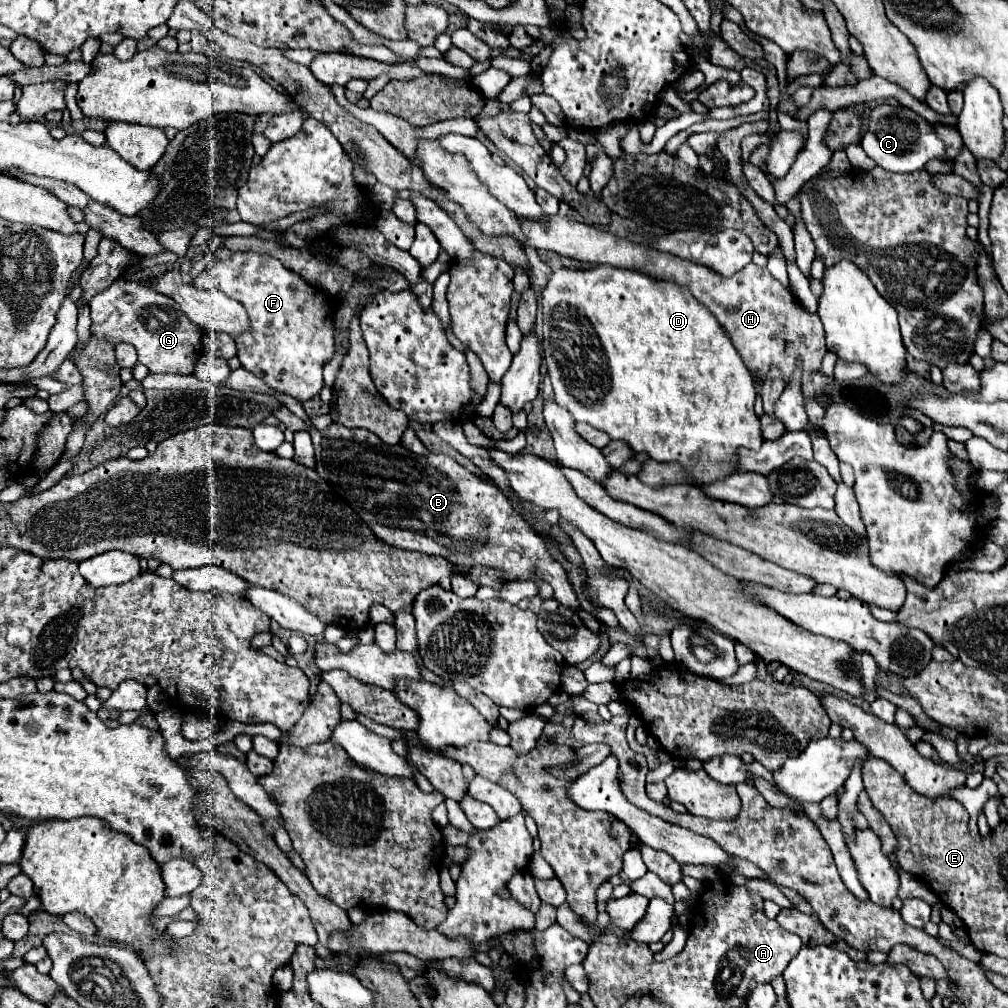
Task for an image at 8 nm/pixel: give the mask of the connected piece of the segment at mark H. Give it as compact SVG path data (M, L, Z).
M553 215L549 217L547 225L537 225L537 221L521 219L521 225L525 229L529 247L551 249L563 257L573 257L579 261L607 263L613 267L617 265L621 269L639 271L655 279L675 281L687 287L693 293L693 297L699 299L699 303L703 303L717 317L717 321L733 341L735 349L743 357L745 365L749 369L759 371L763 379L771 365L777 365L785 373L785 379L789 379L789 375L795 369L795 361L801 361L801 365L805 367L803 373L805 399L815 399L817 395L821 395L821 389L833 383L825 381L825 377L819 375L821 359L827 353L821 319L815 313L807 313L767 269L761 269L751 263L743 269L743 273L737 273L737 277L725 279L693 261L681 261L679 257L673 257L669 253L657 253L649 247L631 243L627 239L619 239L613 233L599 231L591 225L577 223L567 217Z

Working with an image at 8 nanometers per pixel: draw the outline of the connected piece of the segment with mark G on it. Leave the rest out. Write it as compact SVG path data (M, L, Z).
M115 281L109 289L97 293L91 301L91 333L97 335L107 335L109 341L121 343L131 343L137 349L139 355L139 363L143 363L149 373L175 373L175 375L191 375L195 369L195 359L203 355L203 335L205 331L199 329L197 325L193 325L185 313L181 313L181 309L177 309L177 303L161 293L157 293L155 289L147 287L143 281Z

